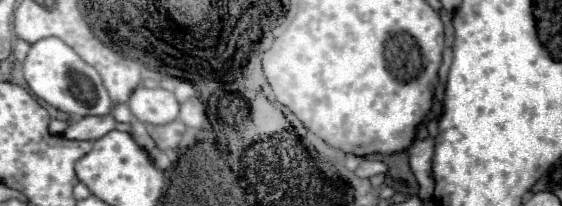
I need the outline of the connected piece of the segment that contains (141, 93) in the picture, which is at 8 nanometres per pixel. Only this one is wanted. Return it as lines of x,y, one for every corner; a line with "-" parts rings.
136,88
128,106
132,114
144,124
168,124
178,118
178,100
164,88

